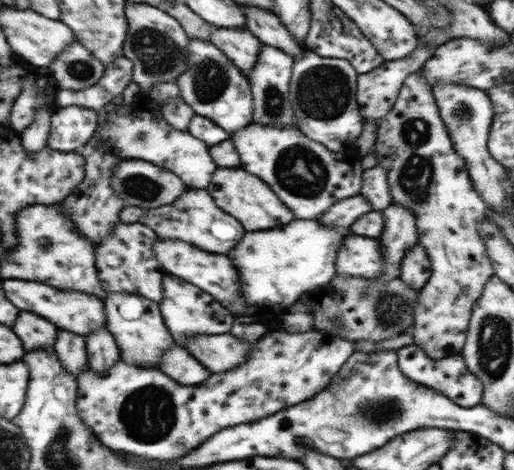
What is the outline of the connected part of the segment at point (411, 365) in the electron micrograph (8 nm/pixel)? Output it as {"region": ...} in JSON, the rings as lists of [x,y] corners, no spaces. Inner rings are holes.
{"region":[[[408,345],[395,350],[396,361],[401,363],[399,368],[411,381],[427,386],[428,389],[436,390],[438,394],[443,394],[455,402],[456,405],[473,407],[481,403],[482,384],[464,364],[459,353],[442,357],[441,359],[429,359],[425,352],[414,345]]]}

